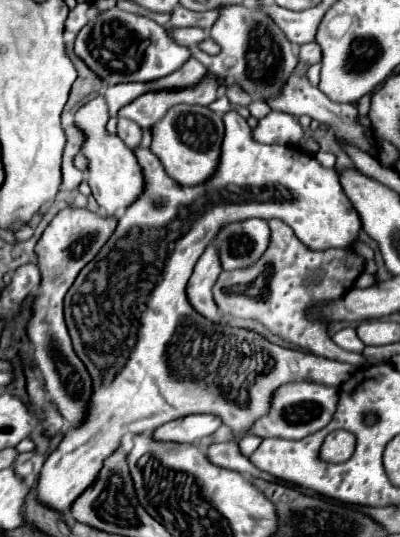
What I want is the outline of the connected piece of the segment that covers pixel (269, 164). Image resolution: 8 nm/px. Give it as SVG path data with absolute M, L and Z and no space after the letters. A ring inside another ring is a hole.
M236 110L224 114L224 126L226 134L218 170L206 182L202 182L202 186L178 186L178 182L174 182L164 172L164 166L148 148L134 150L138 164L142 166L146 186L138 200L134 200L120 216L116 232L102 246L96 258L82 268L64 298L66 326L74 344L74 352L84 362L92 378L92 396L86 422L64 430L62 442L46 458L38 472L36 500L52 510L64 514L70 512L72 502L94 482L108 454L114 454L114 450L120 448L124 434L154 432L158 426L190 414L214 414L222 418L226 426L234 426L238 436L242 436L246 434L246 428L252 426L252 422L268 412L272 392L278 386L292 380L318 382L339 388L355 371L353 366L346 363L276 346L254 330L214 324L202 318L190 306L186 298L186 282L192 274L192 268L204 248L218 236L218 230L230 222L248 220L254 216L264 220L280 218L282 222L290 224L290 228L302 242L306 242L306 246L314 250L344 248L358 238L362 228L358 212L346 198L334 170L320 166L316 158L302 148L254 142L248 122ZM128 312L140 312L136 342L130 352ZM122 354L126 360L114 366L112 360L120 358Z

